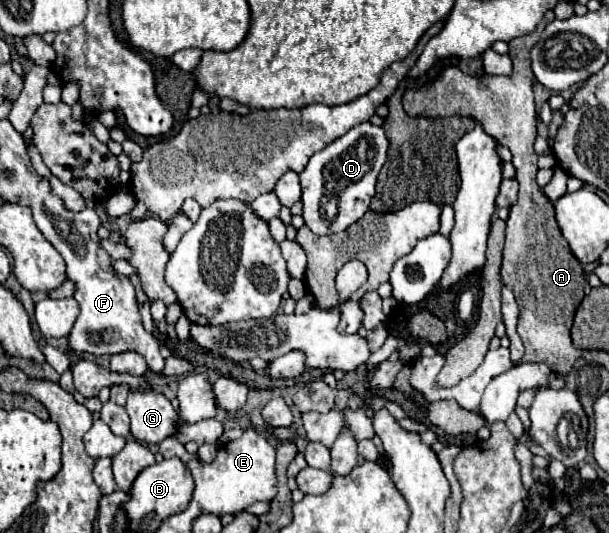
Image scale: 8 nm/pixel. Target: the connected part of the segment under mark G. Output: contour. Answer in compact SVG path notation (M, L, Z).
M152 388L132 390L124 408L132 422L130 432L138 442L160 444L178 430L178 412L164 394Z

